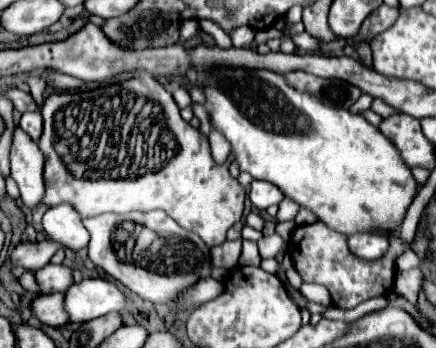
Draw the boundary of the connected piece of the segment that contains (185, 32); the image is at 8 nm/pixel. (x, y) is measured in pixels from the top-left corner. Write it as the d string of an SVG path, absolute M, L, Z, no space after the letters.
M184 19L182 25L180 25L180 37L190 39L190 37L194 37L194 35L198 33L198 29L200 29L198 21L194 21L194 19Z

